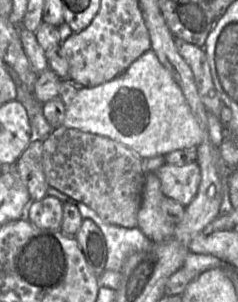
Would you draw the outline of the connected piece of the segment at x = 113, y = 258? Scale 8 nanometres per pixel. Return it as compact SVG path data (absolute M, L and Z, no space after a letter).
M51 186L47 189L47 195L58 198L62 203L70 202L76 205L84 219L89 218L93 220L100 228L107 245L106 270L121 271L125 260L131 254L147 250L154 244L138 227L124 228L109 224L103 221L95 211L84 203L71 198Z

